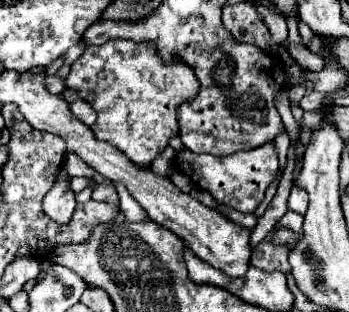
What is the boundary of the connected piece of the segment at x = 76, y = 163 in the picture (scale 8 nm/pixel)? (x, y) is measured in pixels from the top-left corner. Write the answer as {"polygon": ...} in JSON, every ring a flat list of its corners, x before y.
{"polygon":[[73,153,66,154,64,167,70,177,85,176,94,179,97,184,104,183,104,177,102,177,102,175,92,170,82,159]]}

